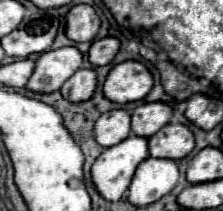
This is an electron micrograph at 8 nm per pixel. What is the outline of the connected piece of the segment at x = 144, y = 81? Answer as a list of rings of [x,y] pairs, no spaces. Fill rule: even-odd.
[[[123,61],[115,65],[103,85],[103,93],[113,103],[131,103],[145,99],[153,87],[151,71],[139,61]]]

